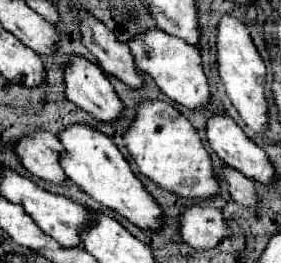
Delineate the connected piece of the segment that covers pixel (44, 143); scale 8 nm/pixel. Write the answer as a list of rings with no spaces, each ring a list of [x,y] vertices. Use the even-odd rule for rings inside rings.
[[[32,131],[32,135],[20,139],[16,145],[22,165],[36,177],[52,185],[66,185],[70,179],[64,175],[62,165],[58,165],[58,153],[62,153],[62,143],[56,135],[48,131]]]

